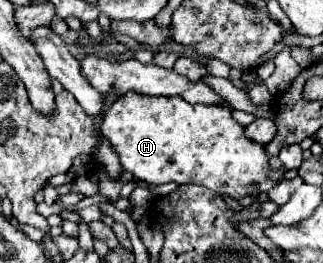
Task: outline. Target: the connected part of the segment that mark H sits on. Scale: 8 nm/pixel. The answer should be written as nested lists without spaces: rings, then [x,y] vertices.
[[[128,91],[106,111],[106,117],[102,121],[102,135],[116,149],[122,169],[146,183],[194,183],[218,191],[220,195],[230,195],[234,199],[248,195],[250,183],[258,183],[262,187],[268,183],[270,157],[266,155],[262,145],[244,137],[244,127],[234,121],[230,109],[224,105],[198,105],[188,103],[182,97],[150,97],[134,95],[134,91]]]

